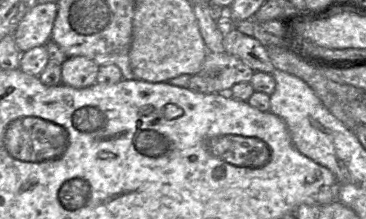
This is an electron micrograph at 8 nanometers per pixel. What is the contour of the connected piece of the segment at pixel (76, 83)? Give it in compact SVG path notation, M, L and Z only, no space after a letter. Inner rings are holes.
M69 57L61 64L62 83L76 89L92 86L97 82L99 67L87 57Z

